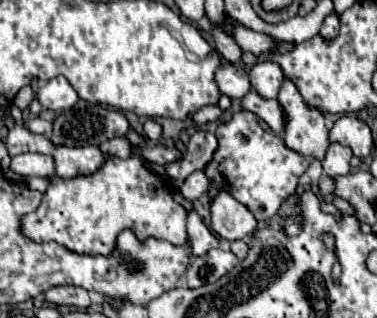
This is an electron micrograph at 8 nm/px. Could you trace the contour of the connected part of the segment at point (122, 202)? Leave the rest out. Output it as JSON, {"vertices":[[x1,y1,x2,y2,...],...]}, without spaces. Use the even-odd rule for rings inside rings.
{"vertices":[[139,151,131,153,131,157,127,159,109,155,105,163,91,175,77,175,71,179,51,175,49,187,43,193,41,205,33,213,23,215,19,229,25,237,29,237,35,243,55,241,63,245,65,249,79,255,105,255,105,257,111,255,117,249,117,235,127,227,131,227,137,233,139,241,155,237,155,239,169,241,177,247,185,247,187,245,187,211,173,199,173,195,175,195,175,183,167,175,161,177,155,171,151,171,147,167,145,157]]}

